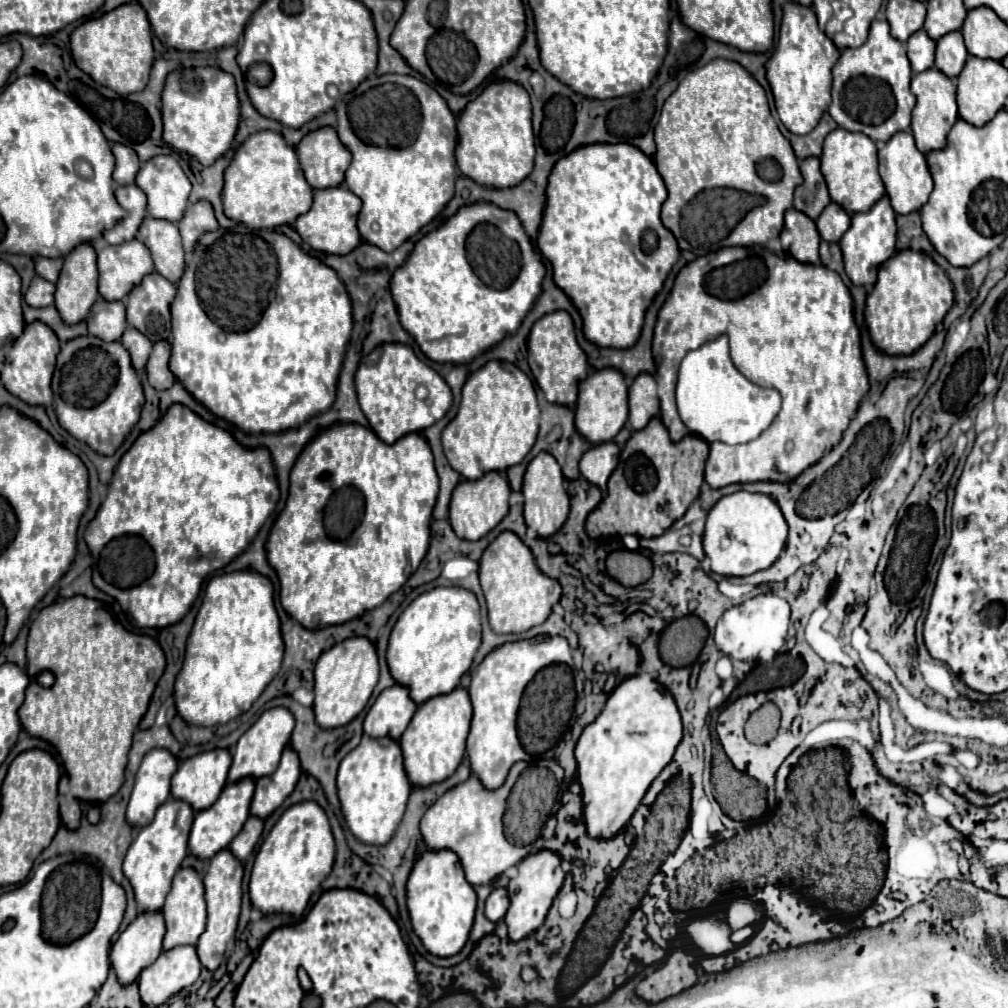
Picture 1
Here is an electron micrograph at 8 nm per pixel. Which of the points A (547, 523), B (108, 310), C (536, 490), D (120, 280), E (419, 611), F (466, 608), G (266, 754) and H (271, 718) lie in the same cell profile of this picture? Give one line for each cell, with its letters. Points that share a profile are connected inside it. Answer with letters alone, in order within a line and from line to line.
A C
B
D
E F
G H

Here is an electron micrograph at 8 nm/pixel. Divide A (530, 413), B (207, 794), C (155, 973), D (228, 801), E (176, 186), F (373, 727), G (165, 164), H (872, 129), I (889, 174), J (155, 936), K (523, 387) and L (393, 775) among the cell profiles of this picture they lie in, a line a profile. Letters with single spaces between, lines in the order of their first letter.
A K
B
C
D
E G
F
H
I
J
L

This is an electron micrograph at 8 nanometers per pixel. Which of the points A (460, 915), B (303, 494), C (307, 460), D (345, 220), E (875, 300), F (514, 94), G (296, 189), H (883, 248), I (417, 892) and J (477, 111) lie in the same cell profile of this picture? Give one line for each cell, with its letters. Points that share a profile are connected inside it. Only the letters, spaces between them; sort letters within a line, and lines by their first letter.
A I
B C
D
E
F J
G
H

